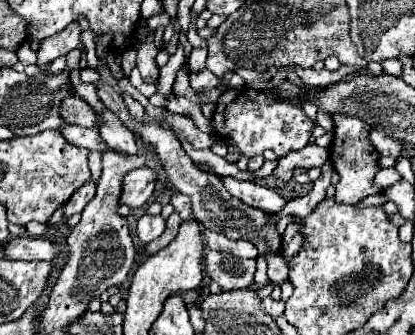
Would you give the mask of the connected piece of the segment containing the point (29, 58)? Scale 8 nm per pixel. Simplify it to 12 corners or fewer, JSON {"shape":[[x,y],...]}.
{"shape":[[24,42],[16,52],[18,60],[25,66],[35,64],[36,53]]}

